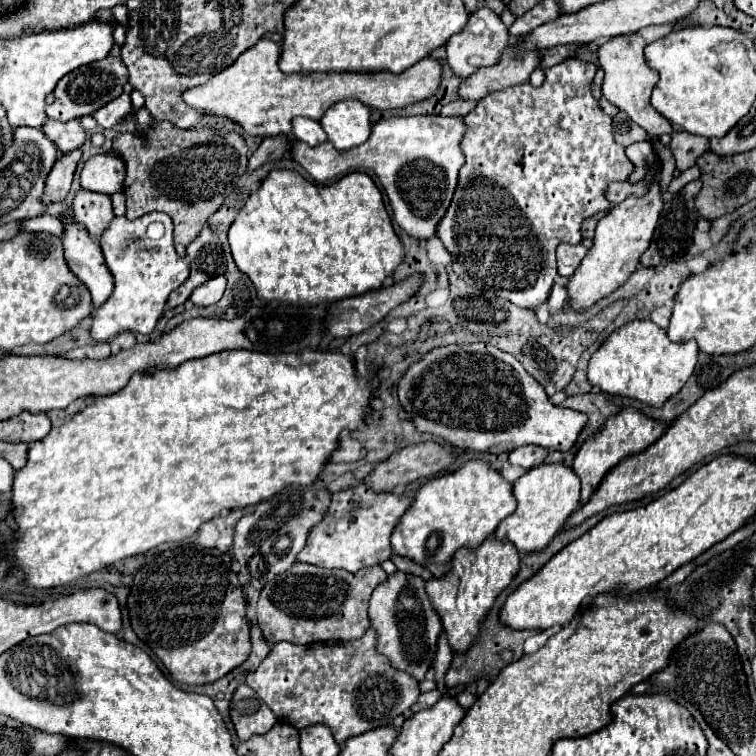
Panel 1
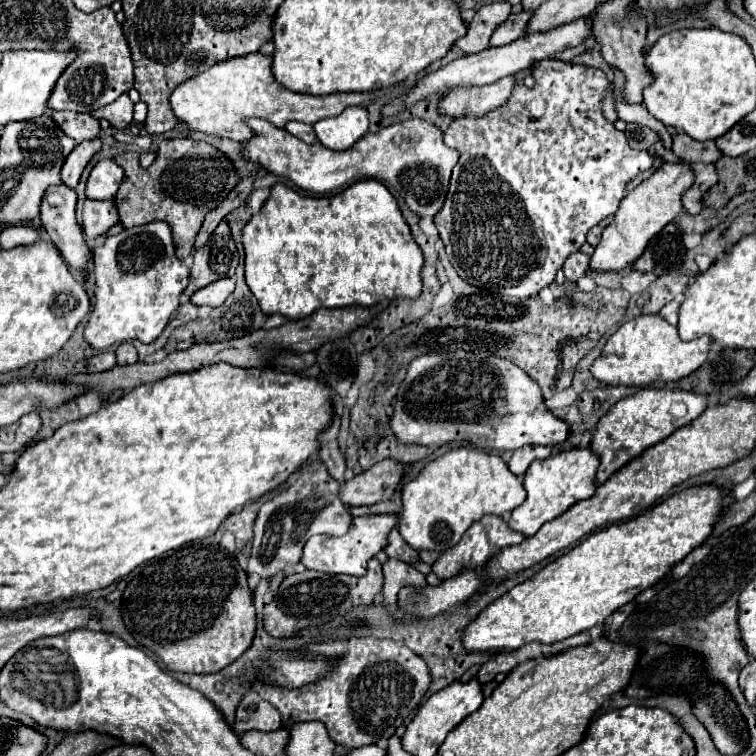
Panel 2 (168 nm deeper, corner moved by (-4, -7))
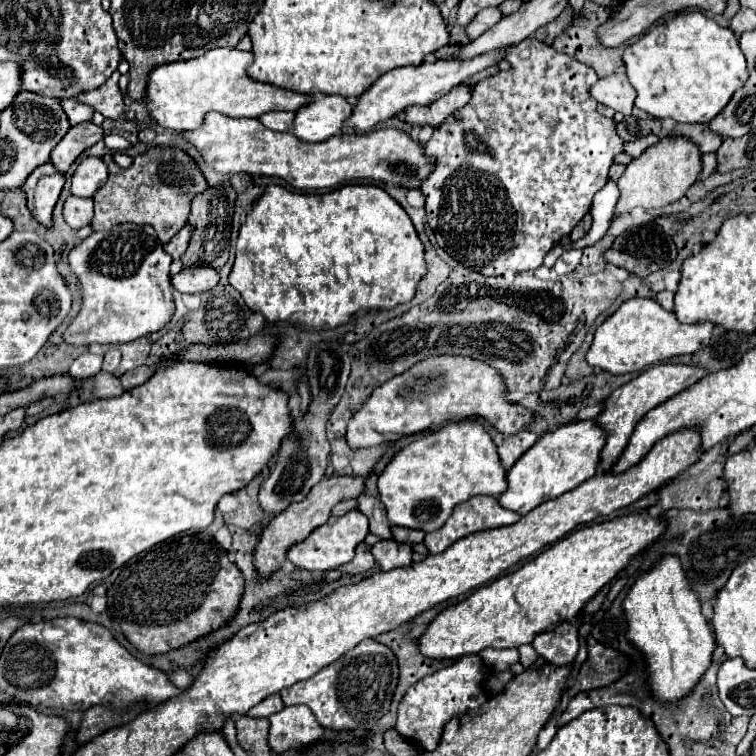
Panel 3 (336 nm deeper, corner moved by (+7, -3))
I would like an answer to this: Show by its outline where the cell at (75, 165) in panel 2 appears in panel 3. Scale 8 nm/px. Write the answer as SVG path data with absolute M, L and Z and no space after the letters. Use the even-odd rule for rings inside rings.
M83 122L83 124L73 126L63 136L63 140L53 148L53 152L51 152L51 164L61 174L65 174L69 170L69 166L77 160L77 156L83 150L91 148L101 138L103 138L103 128L101 126L95 126L93 122Z

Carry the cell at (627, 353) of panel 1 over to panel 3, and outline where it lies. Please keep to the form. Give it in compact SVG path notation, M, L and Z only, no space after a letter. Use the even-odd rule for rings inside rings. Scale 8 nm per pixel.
M631 298L623 302L615 314L611 314L595 332L593 344L587 352L589 366L597 366L611 374L639 372L649 366L661 364L675 356L695 354L711 340L713 324L681 324L673 312L663 310L651 298Z

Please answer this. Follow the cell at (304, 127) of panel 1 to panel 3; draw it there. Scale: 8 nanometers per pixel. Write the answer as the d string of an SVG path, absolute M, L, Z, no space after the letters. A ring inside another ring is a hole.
M267 112L259 116L259 120L269 130L275 130L275 132L289 132L293 128L293 118L295 118L293 112Z

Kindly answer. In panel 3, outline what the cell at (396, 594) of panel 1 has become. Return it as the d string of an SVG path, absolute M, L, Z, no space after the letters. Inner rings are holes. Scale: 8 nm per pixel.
M379 540L371 548L379 570L389 572L393 568L407 568L411 566L411 546L399 544L395 540Z

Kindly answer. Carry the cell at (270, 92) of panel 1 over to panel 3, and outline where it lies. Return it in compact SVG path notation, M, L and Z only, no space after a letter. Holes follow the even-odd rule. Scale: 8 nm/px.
M213 48L205 56L171 62L159 66L151 72L147 82L147 108L149 114L165 128L187 132L197 130L205 120L207 112L221 112L233 118L259 118L271 110L297 112L301 106L311 102L309 96L277 88L273 84L263 84L247 74L249 64L253 64L251 52L241 52L237 48Z

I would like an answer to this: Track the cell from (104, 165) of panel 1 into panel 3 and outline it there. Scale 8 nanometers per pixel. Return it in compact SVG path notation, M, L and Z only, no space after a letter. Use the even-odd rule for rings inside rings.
M89 156L81 160L81 164L75 170L71 192L81 198L91 198L99 186L107 182L107 166L101 158Z

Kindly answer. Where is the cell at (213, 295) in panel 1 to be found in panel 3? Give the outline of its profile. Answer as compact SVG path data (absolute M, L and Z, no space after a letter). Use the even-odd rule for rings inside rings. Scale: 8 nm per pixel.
M199 266L199 268L187 268L181 270L177 276L173 276L173 286L175 290L183 292L183 294L201 294L211 290L213 286L217 286L219 274L213 268L207 266Z

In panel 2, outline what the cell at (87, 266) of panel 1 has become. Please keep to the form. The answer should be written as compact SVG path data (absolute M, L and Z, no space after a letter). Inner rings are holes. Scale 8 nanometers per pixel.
M56 184L56 186L50 186L46 192L44 192L44 198L42 198L42 206L40 206L40 218L42 218L42 226L46 230L46 234L50 236L50 240L56 244L56 248L62 252L64 260L76 268L76 272L82 272L82 274L90 274L90 264L92 264L92 254L90 254L90 248L86 244L86 238L82 234L82 228L78 226L76 222L76 192L68 186L62 186L62 184Z

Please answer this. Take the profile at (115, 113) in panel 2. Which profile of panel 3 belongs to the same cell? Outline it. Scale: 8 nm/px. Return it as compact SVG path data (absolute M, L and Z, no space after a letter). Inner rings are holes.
M113 72L111 78L101 88L81 94L77 100L81 104L91 106L95 112L101 112L105 118L117 120L125 112L123 96L121 96L121 90L119 90L119 76L121 76L119 72Z

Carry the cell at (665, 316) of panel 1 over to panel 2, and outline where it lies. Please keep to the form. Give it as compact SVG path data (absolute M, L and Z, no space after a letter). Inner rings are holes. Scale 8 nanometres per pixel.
M668 302L668 304L660 310L660 316L662 316L664 320L668 320L670 324L676 324L676 322L678 322L678 308L680 308L678 302Z

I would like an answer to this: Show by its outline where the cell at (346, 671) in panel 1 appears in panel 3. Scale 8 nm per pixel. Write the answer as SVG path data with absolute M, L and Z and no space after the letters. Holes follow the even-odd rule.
M369 638L357 644L351 652L343 654L339 660L325 666L307 682L281 690L281 700L285 706L309 706L317 722L329 730L373 730L377 720L389 712L397 678L399 670L395 654L389 646Z

